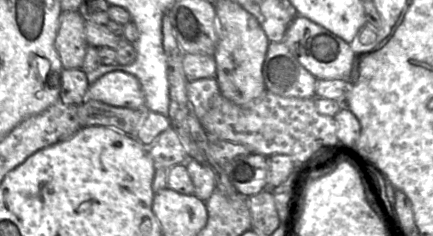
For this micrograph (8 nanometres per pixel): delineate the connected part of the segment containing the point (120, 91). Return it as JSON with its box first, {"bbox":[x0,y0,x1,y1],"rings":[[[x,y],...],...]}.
{"bbox":[84,71,145,109],"rings":[[[112,71],[89,85],[84,101],[97,100],[110,106],[144,109],[145,98],[139,80],[123,71]]]}

